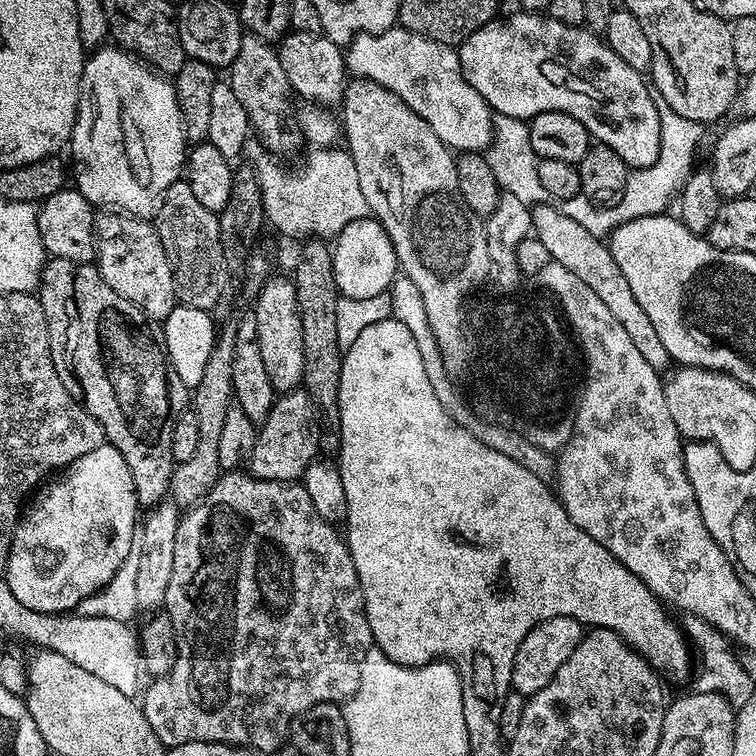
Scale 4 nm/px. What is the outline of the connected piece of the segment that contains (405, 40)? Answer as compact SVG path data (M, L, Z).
M393 26L385 32L366 32L353 38L346 48L346 68L353 77L373 80L398 94L442 138L447 148L460 154L483 153L492 143L494 113L482 94L466 82L459 51L453 45L434 42L422 34Z

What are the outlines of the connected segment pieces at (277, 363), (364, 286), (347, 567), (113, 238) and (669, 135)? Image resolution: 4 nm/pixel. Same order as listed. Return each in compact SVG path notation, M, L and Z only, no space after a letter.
M277 275L268 279L254 301L254 315L258 326L258 346L262 350L262 363L277 393L291 392L301 387L304 379L302 358L302 318L298 310L296 285L291 279Z
M375 218L352 221L338 233L332 248L332 261L336 291L349 300L372 300L385 295L398 276L394 246L383 224Z
M244 470L225 471L220 479L216 481L215 486L204 495L204 498L181 515L180 525L177 526L174 534L174 571L170 573L170 586L166 586L166 598L164 599L166 614L174 626L178 654L172 669L164 676L155 677L151 681L152 685L149 688L147 685L142 692L142 697L144 696L142 707L146 714L146 722L150 722L150 730L154 730L154 734L158 734L158 742L162 742L165 749L182 746L186 742L218 742L219 744L234 744L241 748L251 748L257 753L276 752L283 746L284 740L286 744L289 739L292 731L292 721L306 710L310 710L310 706L343 702L349 700L358 690L362 678L362 662L366 658L369 648L373 647L373 642L370 634L370 622L366 622L366 614L364 613L364 599L362 598L362 586L358 582L358 570L354 570L354 558L350 554L345 537L341 533L339 536L336 531L337 529L333 525L326 522L326 518L322 518L322 514L318 514L318 510L314 510L314 502L310 502L310 494L306 494L303 483L294 480L263 480Z
M112 210L109 216L96 216L96 255L94 263L112 290L126 302L138 306L152 320L163 322L176 308L176 283L172 263L156 232L155 223L139 216Z
M665 107L660 114L660 153L650 166L638 168L628 173L628 181L624 193L615 202L605 206L587 200L582 194L574 198L559 201L558 207L566 218L574 218L578 226L590 230L590 234L601 238L607 237L618 226L630 222L634 218L658 216L669 211L668 203L677 199L678 193L688 181L694 170L692 164L696 160L696 151L700 148L700 139L706 132L705 125L694 122L690 118L682 118L674 114L674 110Z

